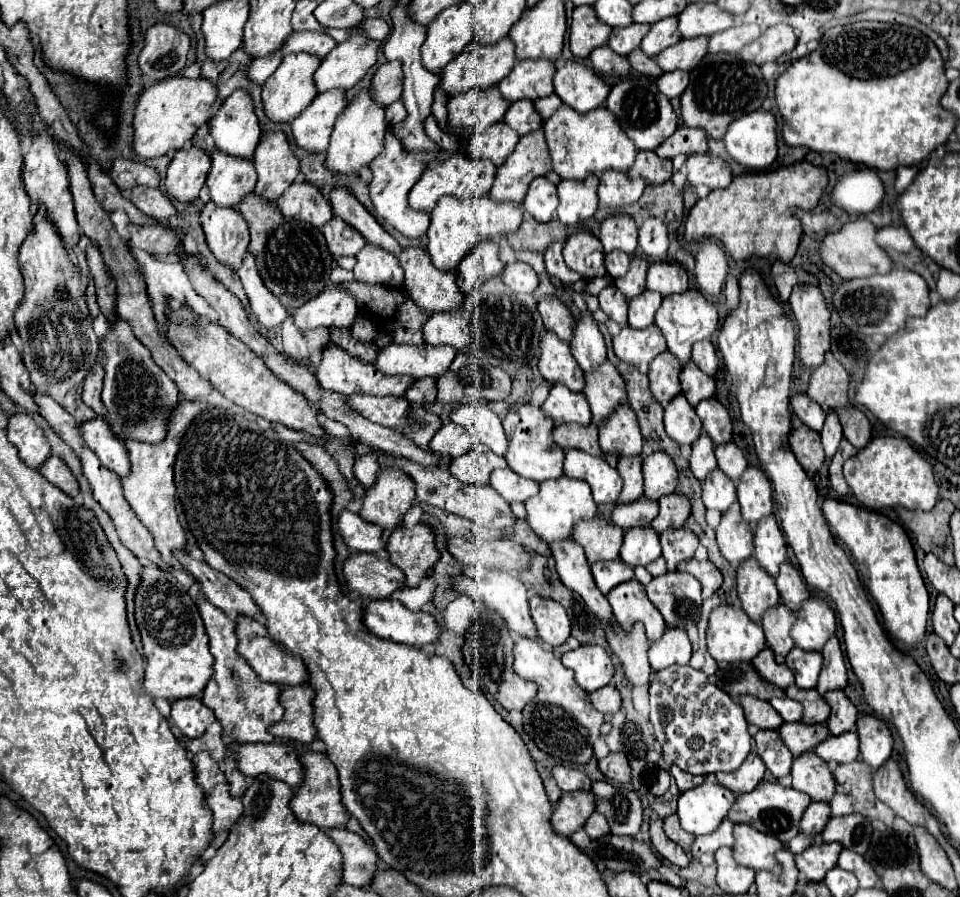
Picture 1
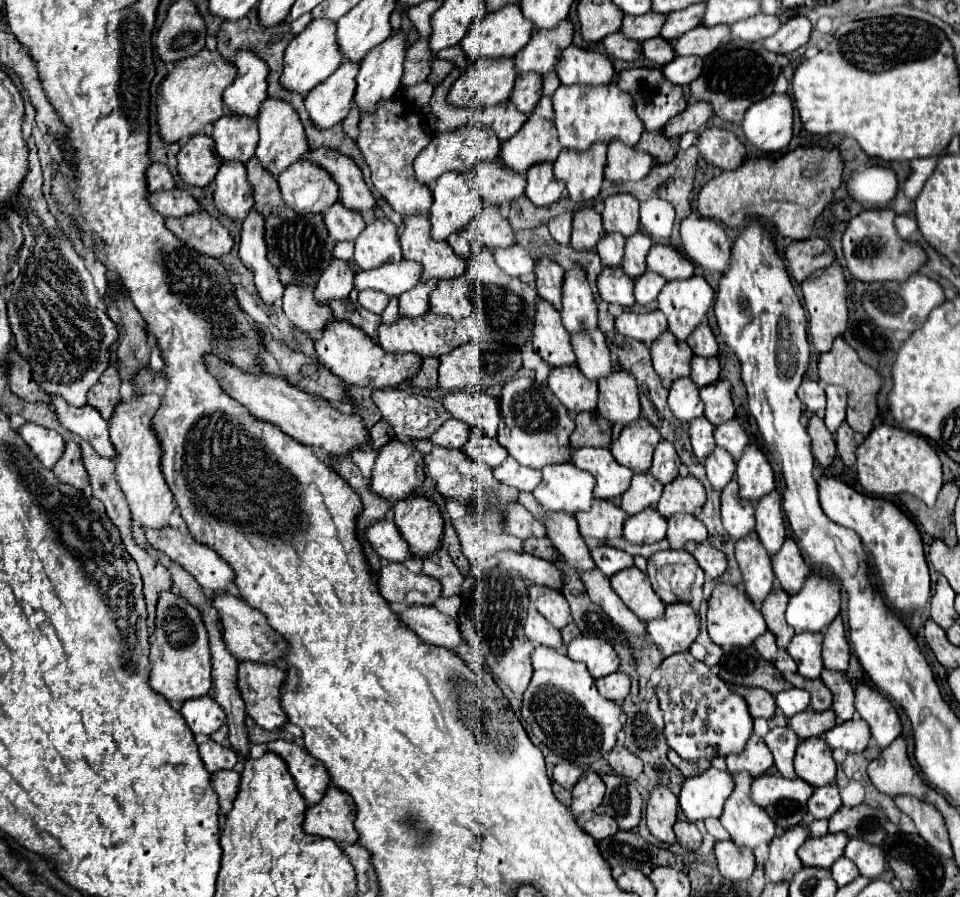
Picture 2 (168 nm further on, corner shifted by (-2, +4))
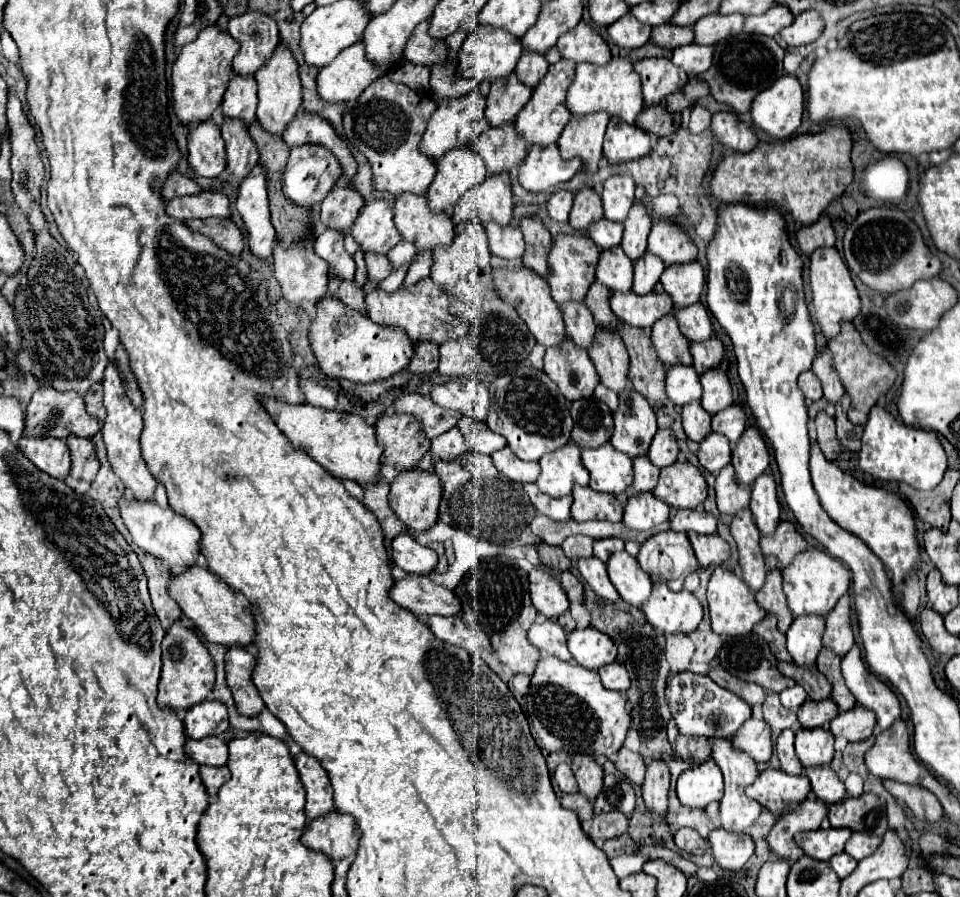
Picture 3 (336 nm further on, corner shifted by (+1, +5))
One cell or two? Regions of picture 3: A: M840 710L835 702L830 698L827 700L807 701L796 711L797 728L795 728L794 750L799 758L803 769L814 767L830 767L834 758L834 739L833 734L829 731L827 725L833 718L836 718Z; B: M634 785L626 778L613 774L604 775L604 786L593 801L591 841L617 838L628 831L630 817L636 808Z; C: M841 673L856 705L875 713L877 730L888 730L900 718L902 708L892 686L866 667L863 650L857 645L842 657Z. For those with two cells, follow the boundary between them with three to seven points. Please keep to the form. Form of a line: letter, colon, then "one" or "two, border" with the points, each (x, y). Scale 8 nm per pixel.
A: two, border (826, 726), (810, 729), (798, 727)
B: two, border (594, 815), (598, 812), (615, 809), (624, 813), (629, 818)
C: one

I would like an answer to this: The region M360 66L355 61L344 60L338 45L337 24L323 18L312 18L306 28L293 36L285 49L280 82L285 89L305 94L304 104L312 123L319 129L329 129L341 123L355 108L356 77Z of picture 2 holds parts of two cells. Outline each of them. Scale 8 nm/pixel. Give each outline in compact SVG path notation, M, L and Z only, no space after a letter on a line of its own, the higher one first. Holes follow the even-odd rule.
M312 18L306 28L293 36L285 49L283 72L280 82L291 92L307 95L316 85L328 79L344 60L344 54L338 45L337 24L335 21L323 18Z
M343 60L328 79L316 85L305 96L305 107L316 127L335 127L355 108L356 77L359 69L360 66L355 61Z

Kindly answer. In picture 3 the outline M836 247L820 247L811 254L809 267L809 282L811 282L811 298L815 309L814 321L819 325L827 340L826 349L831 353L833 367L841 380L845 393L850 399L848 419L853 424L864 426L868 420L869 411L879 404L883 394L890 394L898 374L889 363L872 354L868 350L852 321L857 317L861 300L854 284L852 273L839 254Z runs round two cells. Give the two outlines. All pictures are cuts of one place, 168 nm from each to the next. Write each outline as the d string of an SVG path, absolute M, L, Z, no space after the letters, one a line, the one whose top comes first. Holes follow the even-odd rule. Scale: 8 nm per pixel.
M820 247L811 254L809 267L809 282L811 282L811 298L815 309L814 321L819 325L823 336L828 341L839 334L842 322L852 322L861 307L861 300L854 284L852 273L839 254L836 247Z
M842 322L839 334L827 341L826 349L831 353L833 367L835 367L845 393L850 399L848 419L853 424L864 426L867 423L869 411L879 404L880 401L877 400L883 394L887 394L887 391L890 394L898 374L884 358L880 358L868 350L852 322Z

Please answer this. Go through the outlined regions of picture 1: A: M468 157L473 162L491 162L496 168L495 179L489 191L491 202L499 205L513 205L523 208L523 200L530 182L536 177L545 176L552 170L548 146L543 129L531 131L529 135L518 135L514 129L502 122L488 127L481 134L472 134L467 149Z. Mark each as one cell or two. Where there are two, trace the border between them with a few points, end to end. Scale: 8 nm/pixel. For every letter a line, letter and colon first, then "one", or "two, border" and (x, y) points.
A: two, border (520, 135), (513, 151), (500, 167), (496, 169)

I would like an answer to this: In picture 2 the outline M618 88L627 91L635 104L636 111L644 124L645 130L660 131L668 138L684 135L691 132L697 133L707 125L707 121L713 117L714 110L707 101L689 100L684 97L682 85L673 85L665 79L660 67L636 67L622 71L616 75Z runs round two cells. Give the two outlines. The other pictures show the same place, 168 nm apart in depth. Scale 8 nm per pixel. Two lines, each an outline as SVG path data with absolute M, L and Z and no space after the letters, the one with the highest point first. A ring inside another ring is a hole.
M636 67L622 71L616 75L618 88L627 91L635 104L636 111L644 124L645 130L660 131L676 115L684 111L687 106L686 97L682 85L673 85L665 79L660 67Z
M689 100L684 111L668 120L663 127L663 134L668 138L684 135L691 132L697 133L707 125L707 121L714 115L711 103L707 101Z

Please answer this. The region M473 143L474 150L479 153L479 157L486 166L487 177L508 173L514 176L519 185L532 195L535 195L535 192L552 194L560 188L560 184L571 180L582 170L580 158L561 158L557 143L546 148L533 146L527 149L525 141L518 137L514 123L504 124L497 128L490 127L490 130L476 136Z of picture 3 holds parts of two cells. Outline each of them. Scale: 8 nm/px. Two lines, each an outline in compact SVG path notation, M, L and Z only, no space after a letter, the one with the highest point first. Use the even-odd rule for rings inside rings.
M514 123L490 127L490 130L476 136L473 143L474 150L486 166L487 177L504 173L515 176L528 152L525 141L518 137Z
M555 143L546 148L530 147L514 178L532 195L535 192L547 192L545 195L549 195L581 170L580 158L561 158Z

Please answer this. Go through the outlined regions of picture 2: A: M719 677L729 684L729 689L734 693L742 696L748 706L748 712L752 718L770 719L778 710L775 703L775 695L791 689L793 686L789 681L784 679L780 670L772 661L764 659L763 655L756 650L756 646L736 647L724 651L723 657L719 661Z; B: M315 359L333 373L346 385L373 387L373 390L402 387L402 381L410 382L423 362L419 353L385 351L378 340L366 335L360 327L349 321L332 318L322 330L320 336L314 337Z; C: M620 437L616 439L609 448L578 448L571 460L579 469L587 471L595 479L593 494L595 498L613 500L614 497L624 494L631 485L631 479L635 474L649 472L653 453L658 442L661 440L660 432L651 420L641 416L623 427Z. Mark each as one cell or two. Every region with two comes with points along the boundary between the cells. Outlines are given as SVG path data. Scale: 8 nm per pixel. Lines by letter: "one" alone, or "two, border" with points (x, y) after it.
A: two, border (729, 686), (732, 684), (759, 686), (765, 688), (774, 696)
B: one
C: two, border (609, 447), (609, 451), (615, 460), (627, 466), (634, 474)

